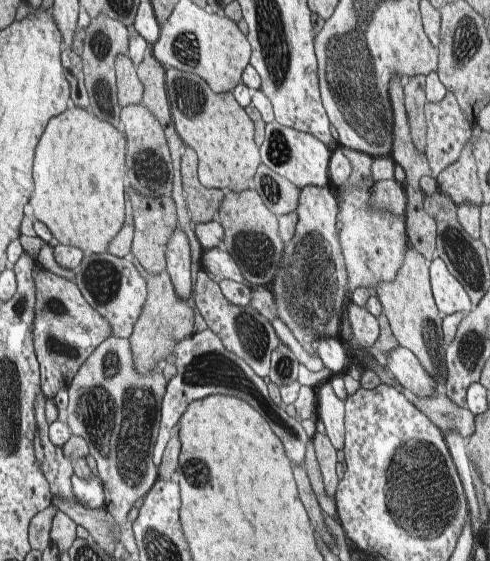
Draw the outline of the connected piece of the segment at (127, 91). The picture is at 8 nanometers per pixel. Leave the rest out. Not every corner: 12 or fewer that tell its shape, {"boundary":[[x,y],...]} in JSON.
{"boundary":[[118,55],[114,67],[118,104],[141,104],[144,87],[135,64]]}

